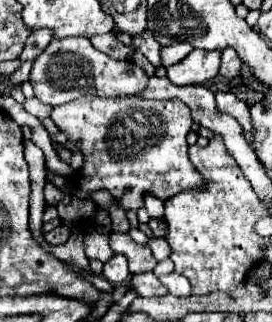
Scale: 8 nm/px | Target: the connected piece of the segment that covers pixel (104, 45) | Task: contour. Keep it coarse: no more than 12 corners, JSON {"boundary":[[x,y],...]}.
{"boundary":[[112,32],[94,36],[92,44],[100,52],[130,60],[134,50],[118,42]]}

